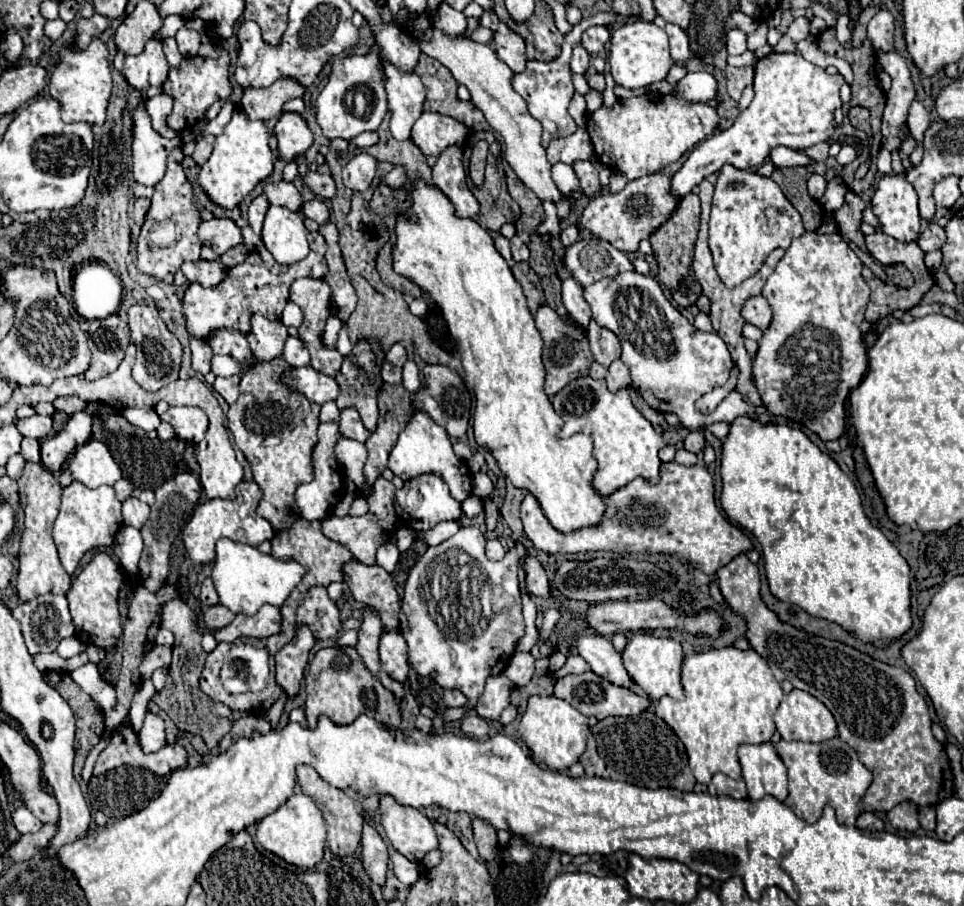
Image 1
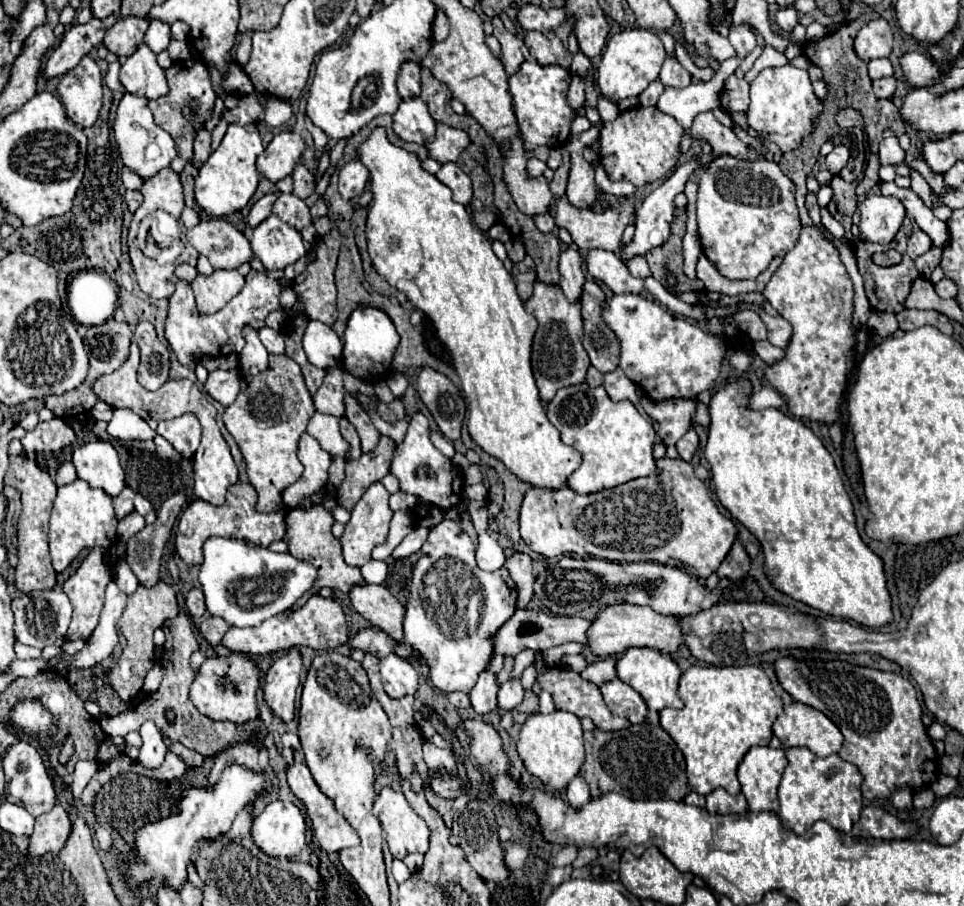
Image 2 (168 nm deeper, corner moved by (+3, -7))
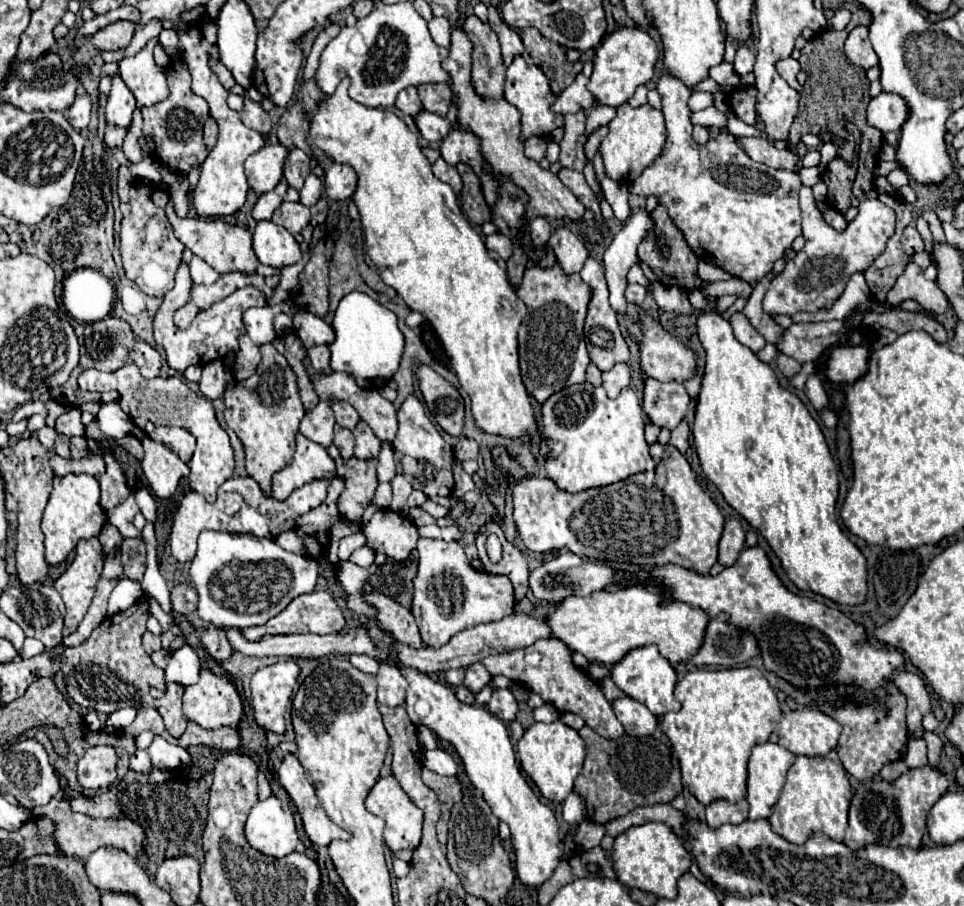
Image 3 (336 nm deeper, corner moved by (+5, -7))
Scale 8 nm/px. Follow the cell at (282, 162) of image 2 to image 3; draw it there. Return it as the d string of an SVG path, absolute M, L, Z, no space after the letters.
M281 143L265 145L245 161L245 175L249 187L257 195L263 195L277 187L283 177L283 163L287 153L287 147L283 147Z

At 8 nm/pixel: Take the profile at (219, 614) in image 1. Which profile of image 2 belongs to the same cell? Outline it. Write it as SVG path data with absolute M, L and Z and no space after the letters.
M207 615L199 625L201 635L211 643L211 647L217 647L221 643L227 629L229 629L229 623L223 621L221 617L213 617L213 615Z

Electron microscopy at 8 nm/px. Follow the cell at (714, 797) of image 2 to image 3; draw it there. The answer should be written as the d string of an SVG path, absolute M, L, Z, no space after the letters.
M725 799L713 801L711 805L707 805L707 825L711 829L717 829L725 823L739 825L747 819L747 811L749 811L747 801L739 801L739 803L729 803Z

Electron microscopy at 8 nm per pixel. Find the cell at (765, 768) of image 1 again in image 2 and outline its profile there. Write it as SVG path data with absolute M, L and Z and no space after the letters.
M751 747L737 769L741 791L747 797L749 811L779 811L777 789L787 759L783 749Z

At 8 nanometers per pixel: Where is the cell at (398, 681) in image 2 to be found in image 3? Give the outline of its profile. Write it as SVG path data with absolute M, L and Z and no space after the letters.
M381 663L379 673L377 673L377 693L379 693L379 703L389 705L389 707L397 707L405 701L405 693L409 683L405 681L405 677L401 677L399 669L395 665L389 663Z

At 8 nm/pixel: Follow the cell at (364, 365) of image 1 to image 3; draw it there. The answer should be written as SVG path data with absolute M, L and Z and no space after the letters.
M365 421L357 425L353 435L355 435L355 457L357 459L375 459L379 455L381 441L373 435L373 431L369 429L369 425L365 425Z

